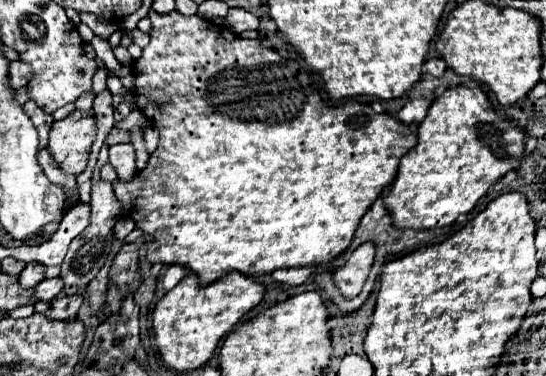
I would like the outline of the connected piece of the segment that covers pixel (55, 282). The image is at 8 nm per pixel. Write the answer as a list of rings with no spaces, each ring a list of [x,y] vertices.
[[[55,277],[55,279],[43,279],[41,283],[37,283],[37,285],[33,287],[33,295],[35,295],[35,299],[47,303],[47,301],[51,301],[53,297],[57,297],[61,289],[63,289],[63,283],[61,283],[59,277]]]

